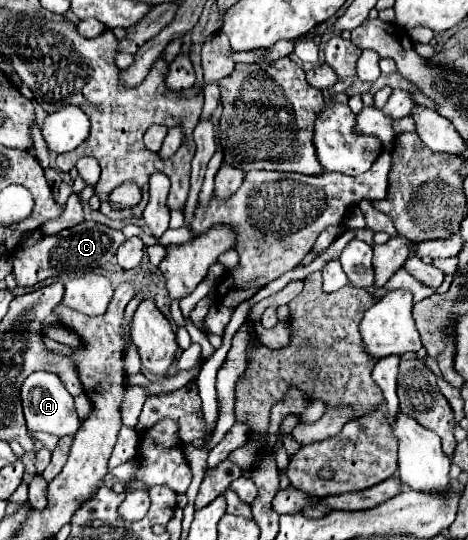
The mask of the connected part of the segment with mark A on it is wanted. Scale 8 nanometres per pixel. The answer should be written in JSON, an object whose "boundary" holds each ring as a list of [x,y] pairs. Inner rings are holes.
{"boundary":[[[36,371],[34,375],[30,375],[24,381],[20,397],[22,397],[22,407],[24,407],[28,431],[44,431],[44,433],[52,433],[58,437],[76,435],[76,431],[80,427],[80,419],[78,419],[76,409],[74,409],[74,399],[64,389],[58,375],[52,375],[46,371]]]}

